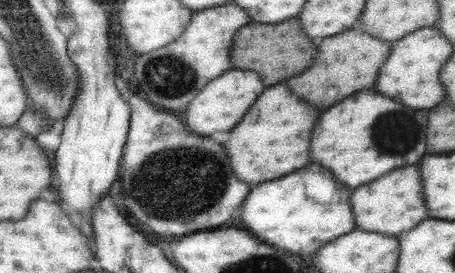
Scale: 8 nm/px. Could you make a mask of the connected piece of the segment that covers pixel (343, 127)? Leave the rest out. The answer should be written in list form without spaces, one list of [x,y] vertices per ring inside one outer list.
[[[363,90],[321,114],[311,136],[311,160],[329,168],[343,186],[353,190],[396,168],[417,164],[428,150],[427,122],[427,110],[403,106],[379,90]]]

